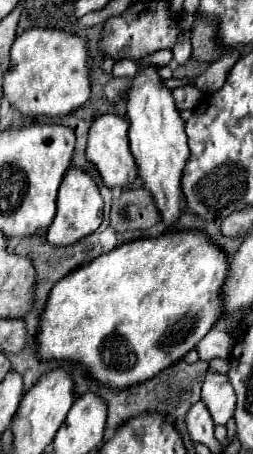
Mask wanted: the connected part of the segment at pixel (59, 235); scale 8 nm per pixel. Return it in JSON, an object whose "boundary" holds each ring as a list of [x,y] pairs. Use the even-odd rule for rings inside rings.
{"boundary":[[[71,166],[65,176],[63,182],[59,186],[59,194],[57,194],[57,214],[47,230],[47,240],[53,246],[67,246],[77,242],[77,238],[83,238],[91,232],[95,232],[101,224],[101,210],[103,210],[103,200],[99,194],[99,186],[95,182],[95,178],[89,172],[83,172],[75,166]]]}

